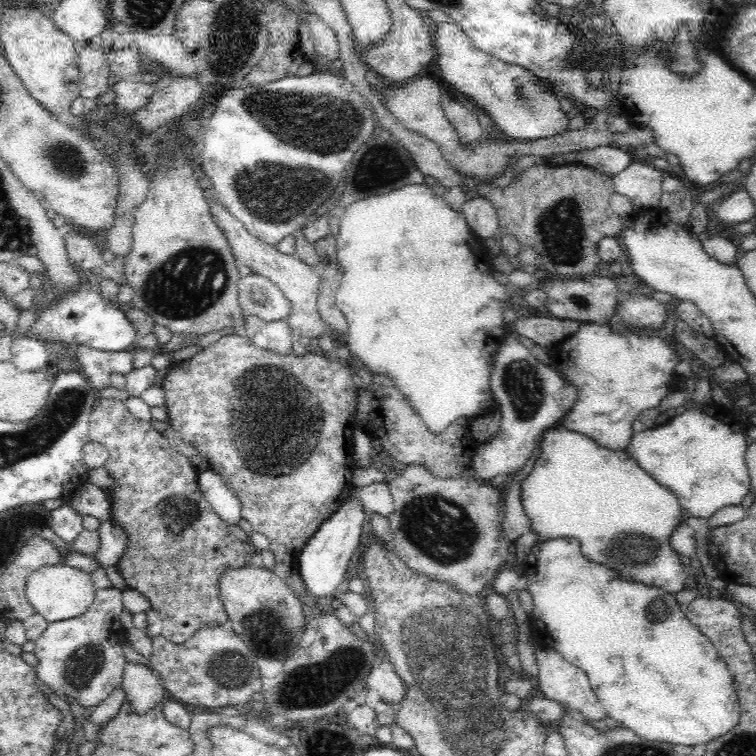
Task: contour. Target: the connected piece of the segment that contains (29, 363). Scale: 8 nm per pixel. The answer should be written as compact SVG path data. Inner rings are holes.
M31 334L15 336L11 342L11 361L21 372L36 372L45 368L50 362L50 356L44 346Z

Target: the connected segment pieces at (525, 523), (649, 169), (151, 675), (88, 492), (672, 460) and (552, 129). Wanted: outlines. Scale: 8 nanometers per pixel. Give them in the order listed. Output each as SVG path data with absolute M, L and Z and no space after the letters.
M535 447L533 456L526 460L526 464L512 477L512 482L508 486L506 498L504 498L504 516L502 516L502 530L508 538L516 540L522 534L527 534L531 530L531 520L526 516L521 503L522 481L532 471L535 461L541 454L541 447Z
M633 162L612 179L616 193L630 199L635 212L659 209L662 192L662 171L652 165Z
M126 662L121 686L138 716L145 716L167 698L163 684L149 665Z
M84 482L77 492L68 499L80 515L88 514L96 517L100 524L108 520L110 516L110 499L102 488L90 482Z
M718 406L689 408L676 418L664 421L654 428L632 434L632 440L625 448L654 480L670 489L676 495L681 507L694 518L710 518L716 510L724 506L738 506L750 492L750 475L745 463L745 454L750 440L746 440L745 425L733 415L732 410Z
M454 21L435 24L432 36L442 78L452 84L456 91L468 96L473 105L484 110L499 133L516 141L534 141L570 131L571 120L562 112L559 96L532 71L518 64L506 64L482 52Z

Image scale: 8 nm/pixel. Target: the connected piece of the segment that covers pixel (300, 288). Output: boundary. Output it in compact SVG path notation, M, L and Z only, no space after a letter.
M207 200L207 202L210 205L212 218L216 221L216 225L223 230L225 238L229 241L235 261L238 264L248 266L250 272L271 280L290 302L290 312L288 312L287 318L290 328L298 332L304 341L324 336L327 332L331 333L332 330L322 320L317 307L320 277L314 273L312 268L300 260L296 254L284 254L275 247L264 244L263 241L251 236L250 232L235 216L232 216L228 210L224 210L222 206L214 204L216 200Z

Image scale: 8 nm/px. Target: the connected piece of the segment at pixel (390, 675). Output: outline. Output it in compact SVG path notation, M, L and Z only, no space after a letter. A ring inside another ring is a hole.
M383 660L370 670L367 678L367 688L376 690L381 700L390 705L400 705L404 700L404 683L396 674L395 667L386 660Z

